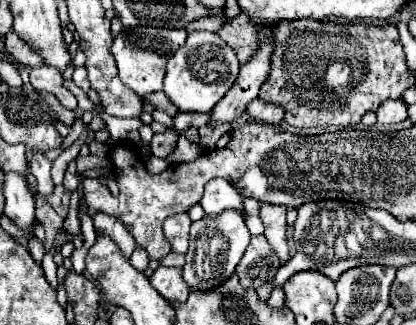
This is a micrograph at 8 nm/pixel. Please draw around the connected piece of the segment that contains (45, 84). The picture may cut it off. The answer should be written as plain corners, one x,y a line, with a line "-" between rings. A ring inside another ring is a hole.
35,66
35,68
31,68
29,78
31,78
31,86
35,90
45,90
45,92
55,94
59,98
59,102
69,110
77,108
77,100
71,98
71,92
63,86
63,76
55,68

